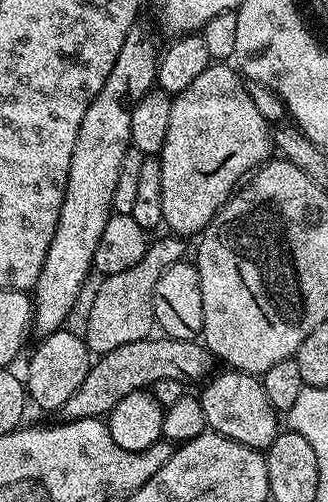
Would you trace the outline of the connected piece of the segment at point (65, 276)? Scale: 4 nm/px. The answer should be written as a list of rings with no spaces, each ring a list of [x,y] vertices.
[[[128,37],[124,45],[120,45],[120,57],[116,57],[116,65],[112,65],[112,73],[108,73],[108,81],[96,93],[96,97],[88,105],[88,113],[84,113],[84,121],[80,121],[80,133],[76,133],[76,149],[72,149],[72,165],[68,169],[68,181],[64,201],[60,209],[60,221],[56,225],[56,233],[52,237],[52,245],[48,245],[48,257],[44,257],[44,269],[40,269],[40,277],[32,288],[32,331],[38,337],[51,335],[59,330],[69,315],[70,310],[78,305],[81,287],[92,274],[96,245],[100,245],[100,236],[104,234],[104,225],[108,225],[114,202],[112,193],[116,193],[116,180],[120,178],[120,161],[124,161],[124,153],[132,146],[130,142],[130,126],[132,125],[132,109],[136,101],[155,86],[158,73],[158,55],[154,47],[146,39]]]

